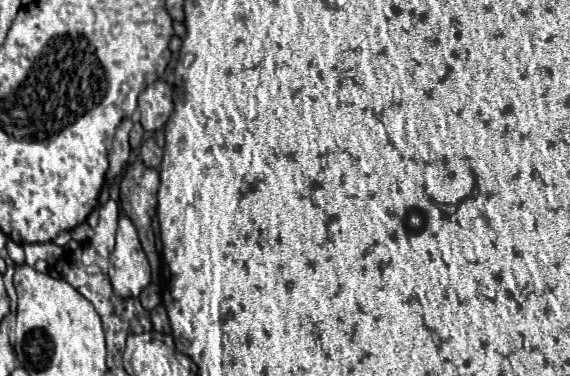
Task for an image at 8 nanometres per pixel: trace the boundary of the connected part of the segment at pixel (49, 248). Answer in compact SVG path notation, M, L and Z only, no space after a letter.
M44 242L44 244L26 244L24 246L26 252L26 264L34 266L36 260L46 260L48 264L54 264L64 250L60 246L56 246L54 242Z

